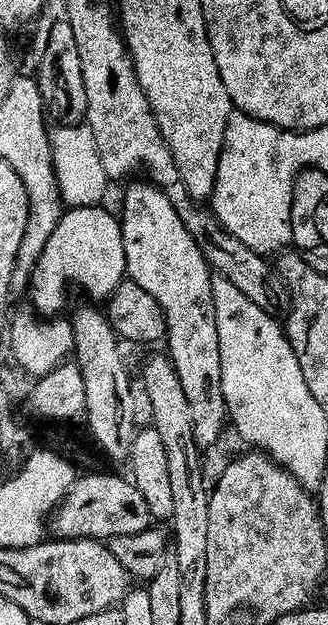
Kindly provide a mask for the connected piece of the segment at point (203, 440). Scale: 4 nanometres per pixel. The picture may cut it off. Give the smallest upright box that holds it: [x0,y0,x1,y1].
[120,180,228,451]

